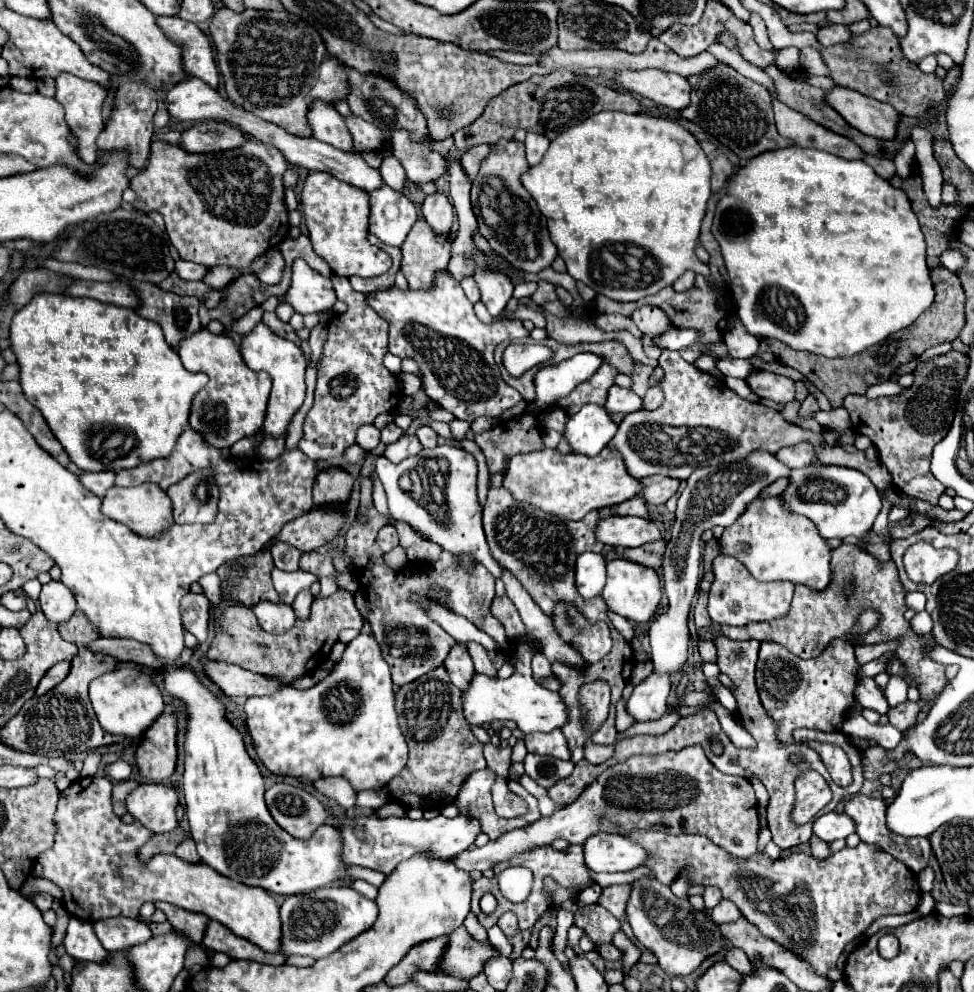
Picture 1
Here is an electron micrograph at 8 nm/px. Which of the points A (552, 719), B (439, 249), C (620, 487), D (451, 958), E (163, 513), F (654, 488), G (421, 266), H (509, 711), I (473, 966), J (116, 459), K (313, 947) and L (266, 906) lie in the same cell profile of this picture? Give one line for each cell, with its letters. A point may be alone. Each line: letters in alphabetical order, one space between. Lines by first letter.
A H
B G
C
D I
E
F
J
K
L

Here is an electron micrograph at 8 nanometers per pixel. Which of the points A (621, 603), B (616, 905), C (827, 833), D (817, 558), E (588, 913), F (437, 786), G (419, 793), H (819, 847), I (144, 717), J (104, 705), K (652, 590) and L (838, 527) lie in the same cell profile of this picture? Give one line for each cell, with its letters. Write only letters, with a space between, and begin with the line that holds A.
A K
B
C
D
E
F G
H
I J
L

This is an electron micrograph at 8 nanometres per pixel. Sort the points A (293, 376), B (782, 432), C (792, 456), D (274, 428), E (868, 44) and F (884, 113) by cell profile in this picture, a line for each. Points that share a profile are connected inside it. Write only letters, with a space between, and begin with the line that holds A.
A D
B
C
E
F

